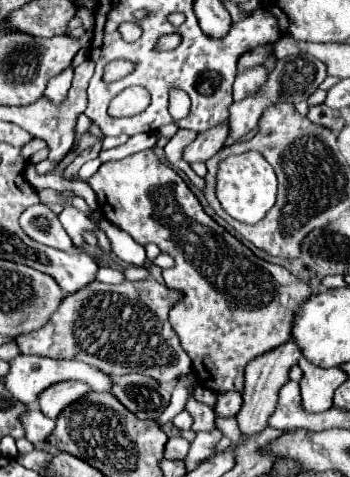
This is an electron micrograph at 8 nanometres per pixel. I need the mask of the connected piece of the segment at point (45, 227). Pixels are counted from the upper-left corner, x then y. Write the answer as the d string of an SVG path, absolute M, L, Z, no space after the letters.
M32 206L24 210L20 216L20 224L24 232L40 244L46 244L56 250L68 250L74 246L58 216L52 214L46 206Z

